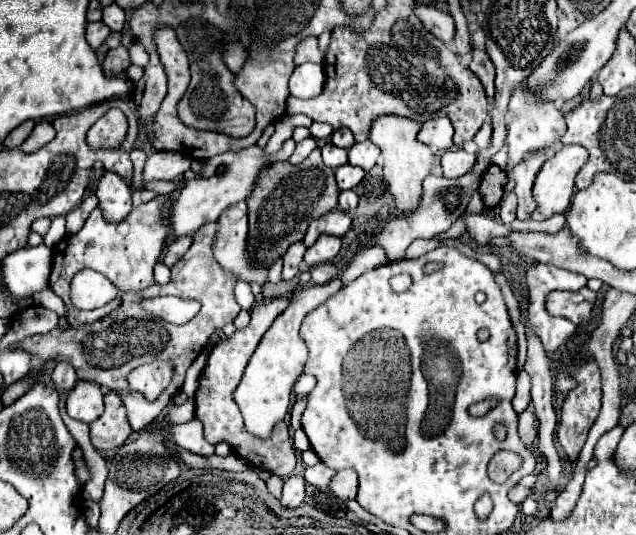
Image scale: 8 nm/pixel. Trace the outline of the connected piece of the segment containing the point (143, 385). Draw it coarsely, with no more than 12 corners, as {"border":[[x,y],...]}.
{"border":[[170,361],[132,370],[132,390],[154,401],[172,383]]}

